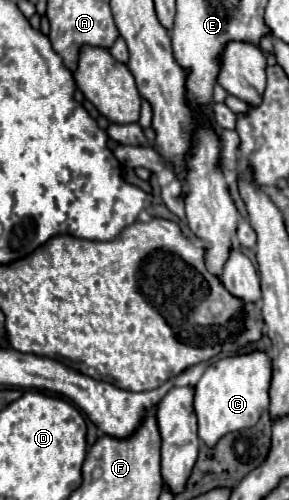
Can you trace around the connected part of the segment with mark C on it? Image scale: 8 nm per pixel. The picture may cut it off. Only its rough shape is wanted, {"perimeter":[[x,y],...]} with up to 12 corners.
{"perimeter":[[262,350],[212,362],[196,384],[198,436],[214,446],[268,408]]}

